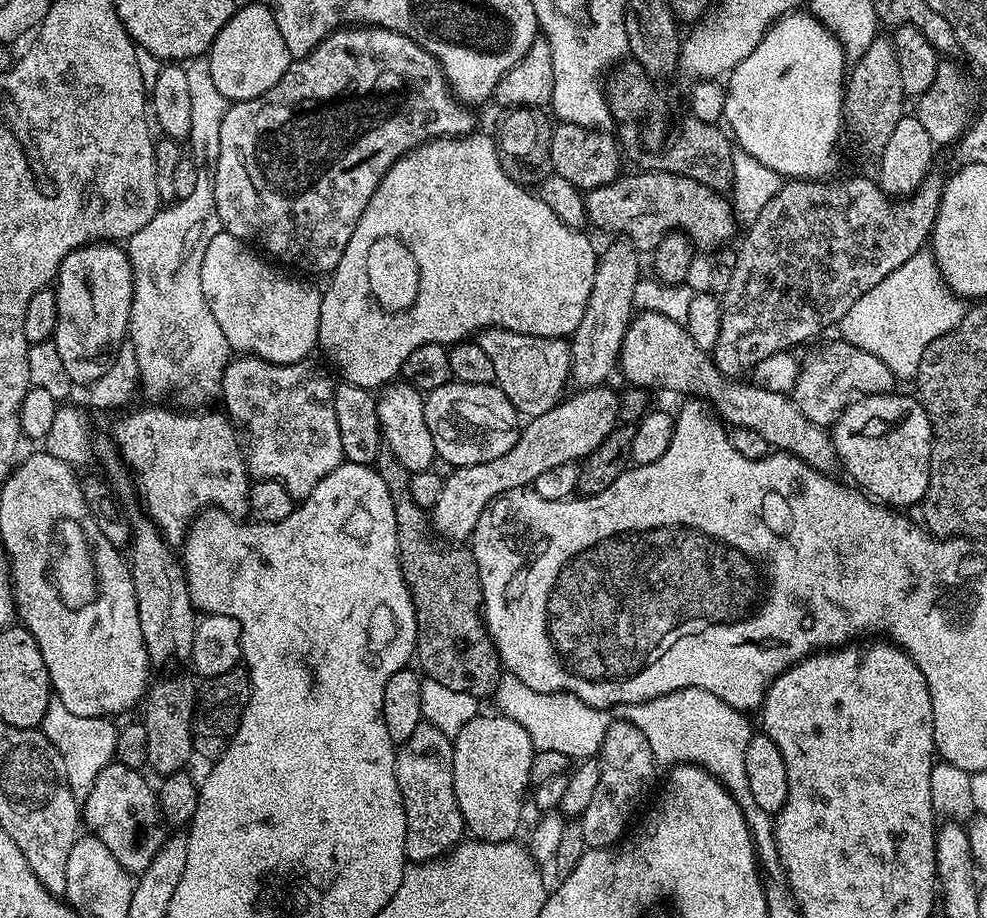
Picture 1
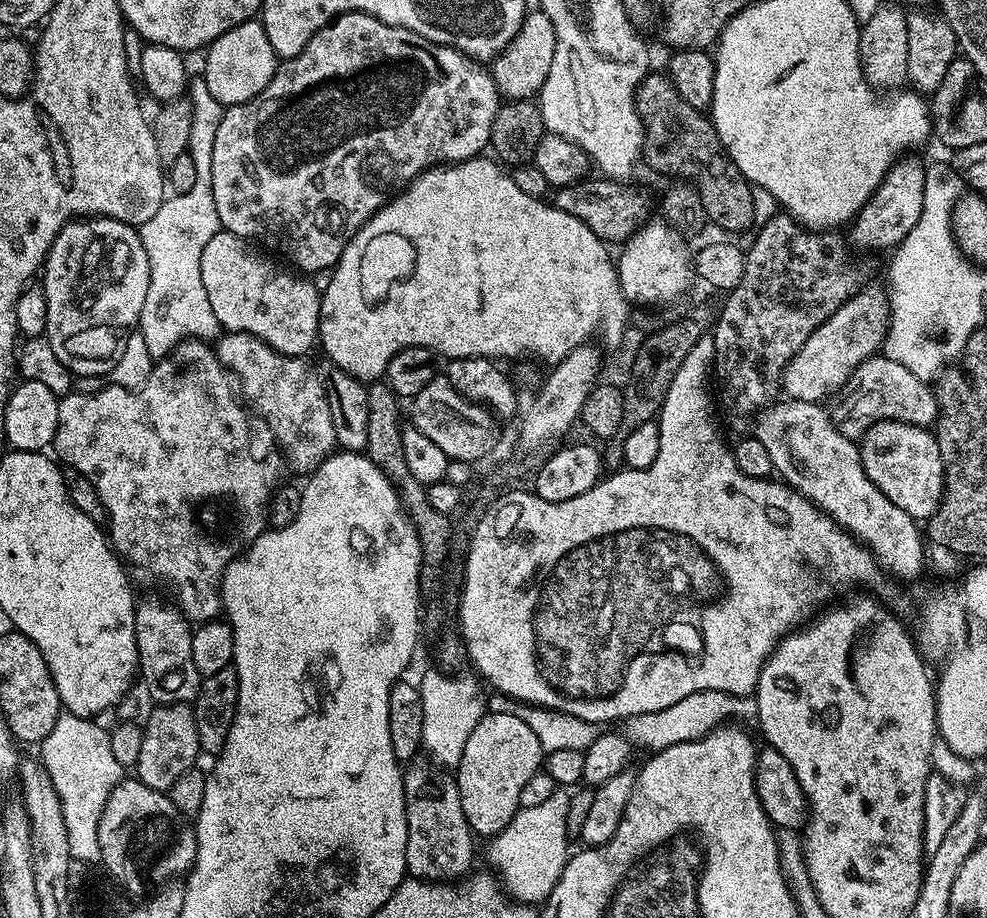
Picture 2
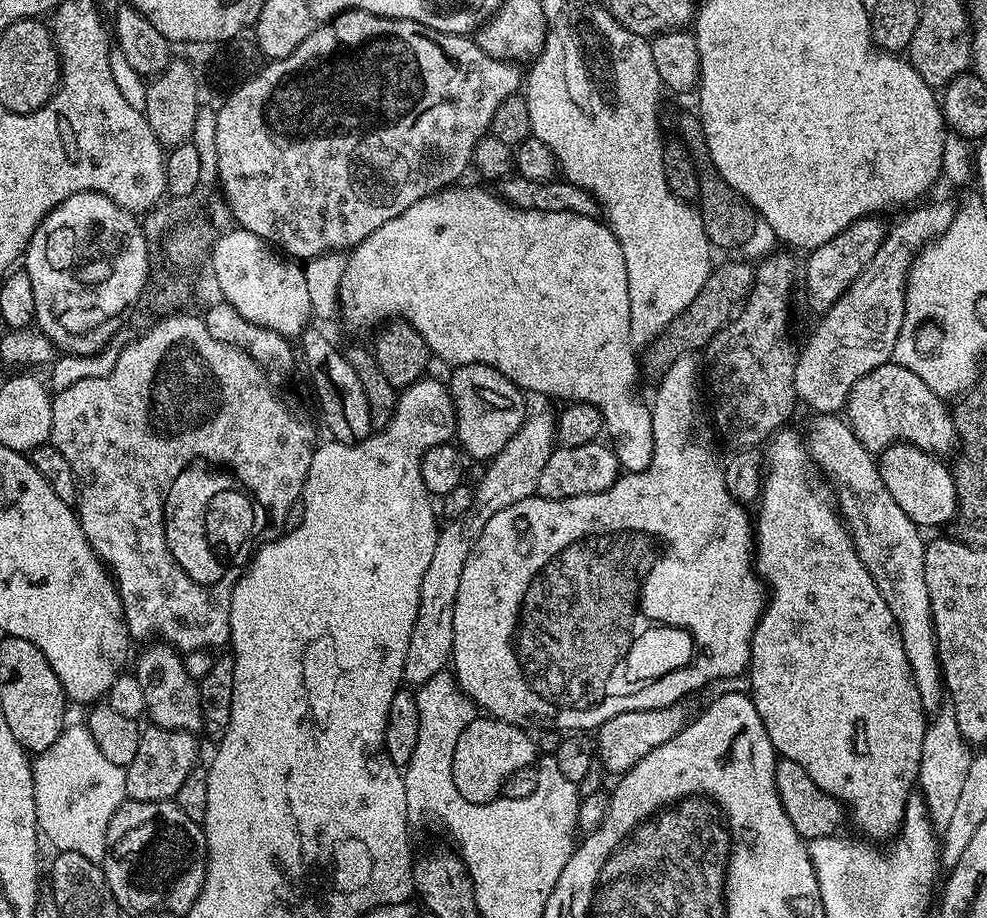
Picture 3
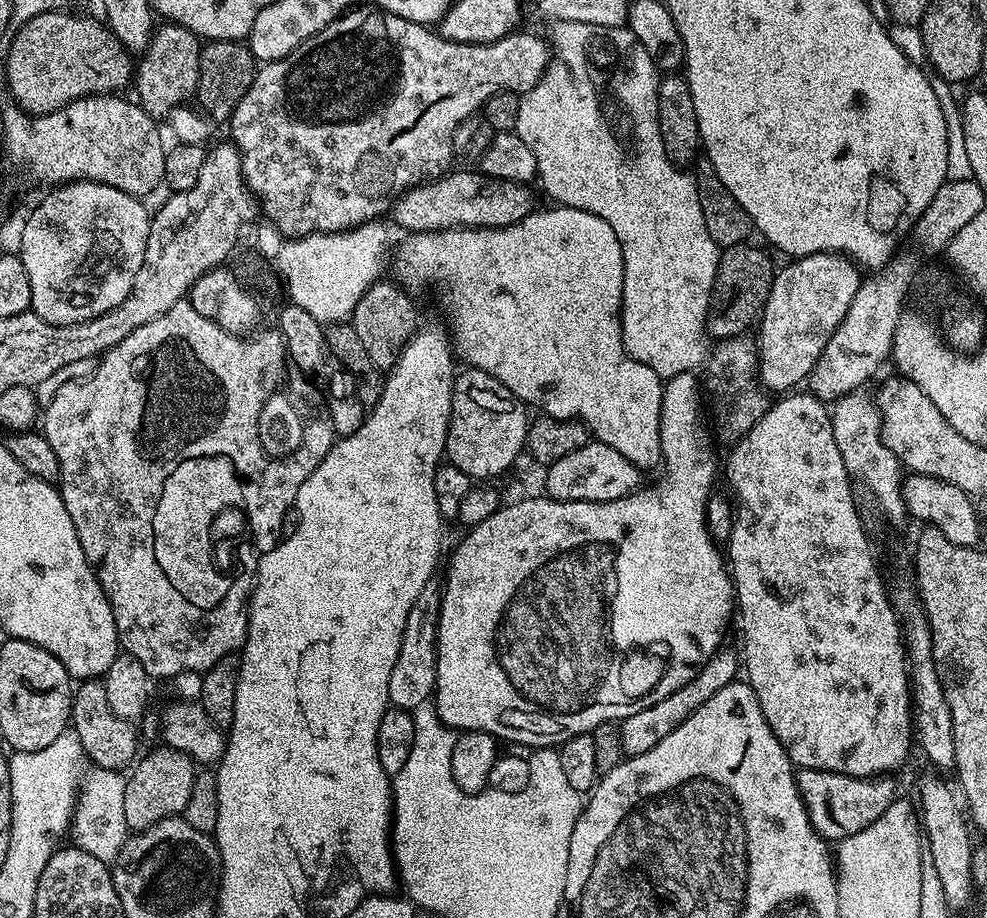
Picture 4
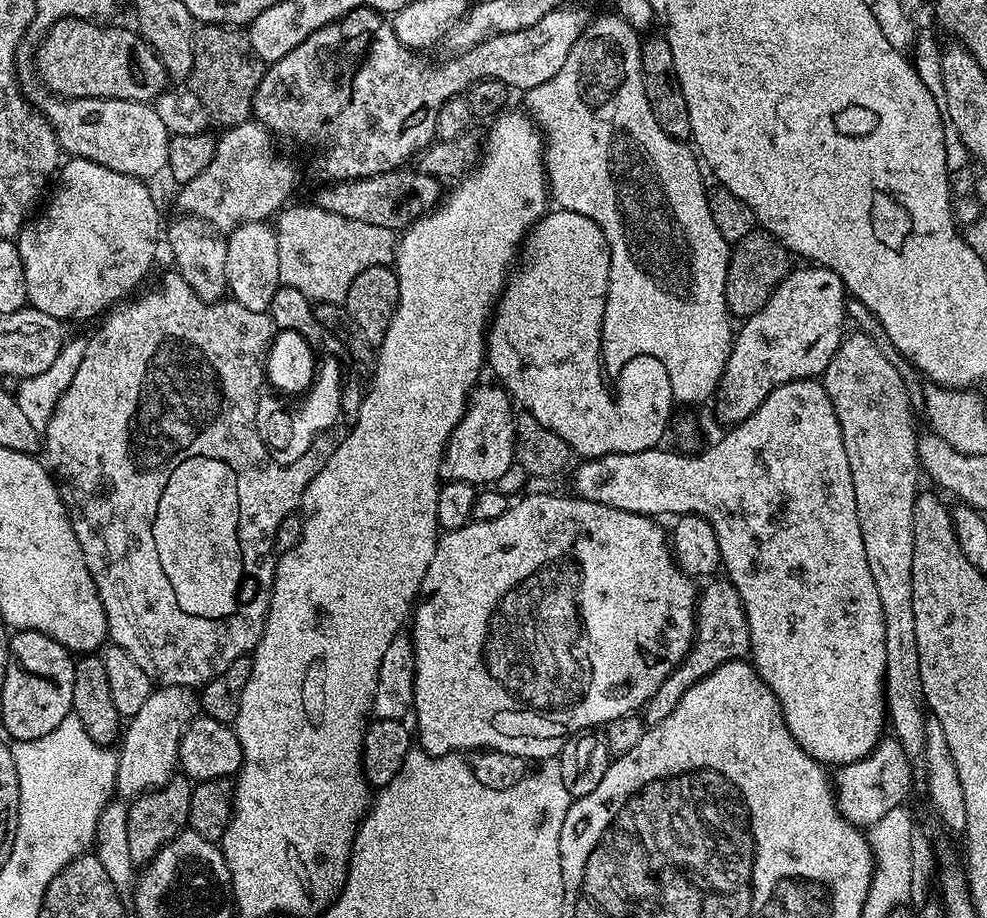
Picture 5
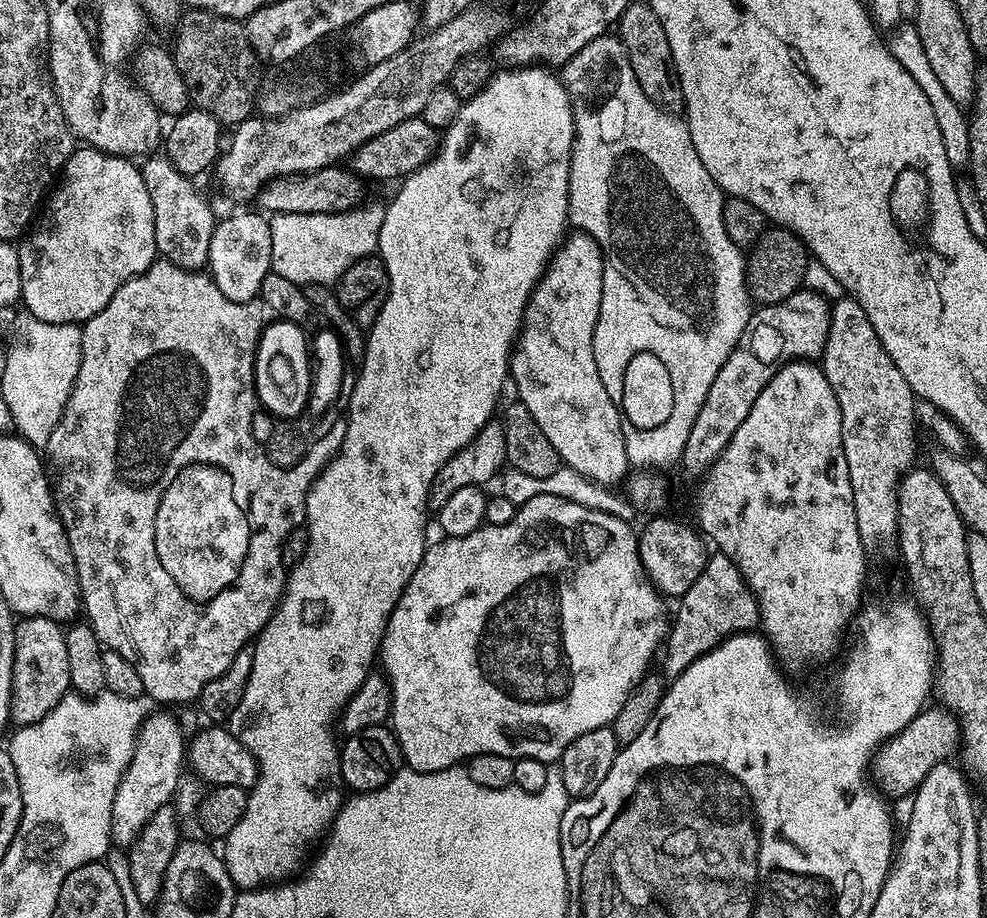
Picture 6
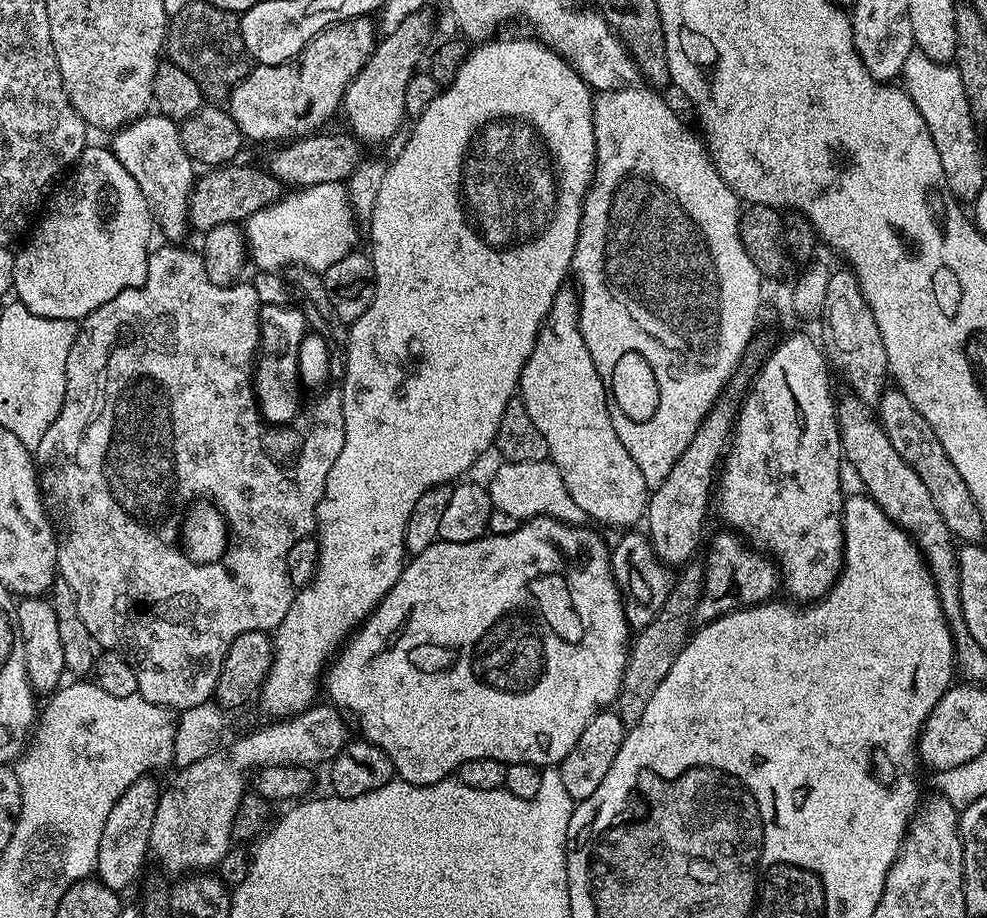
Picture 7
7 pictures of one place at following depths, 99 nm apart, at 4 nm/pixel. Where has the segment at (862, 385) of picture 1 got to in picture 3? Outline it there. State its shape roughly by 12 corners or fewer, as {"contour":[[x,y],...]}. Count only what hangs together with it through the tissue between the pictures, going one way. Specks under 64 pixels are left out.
{"contour":[[889,362],[848,395],[846,419],[873,454],[958,448],[945,401]]}

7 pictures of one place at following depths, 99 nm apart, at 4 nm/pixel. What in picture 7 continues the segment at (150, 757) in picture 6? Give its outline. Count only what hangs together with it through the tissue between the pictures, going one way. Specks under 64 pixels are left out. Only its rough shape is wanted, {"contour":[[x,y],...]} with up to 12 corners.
{"contour":[[134,782],[114,802],[95,875],[123,893],[149,859],[161,785]]}

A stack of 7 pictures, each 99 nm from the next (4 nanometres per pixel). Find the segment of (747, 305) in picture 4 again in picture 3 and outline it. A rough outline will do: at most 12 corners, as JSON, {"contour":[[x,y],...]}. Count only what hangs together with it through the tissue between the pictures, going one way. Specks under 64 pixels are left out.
{"contour":[[717,263],[642,356],[645,377],[707,349],[740,313],[754,268]]}

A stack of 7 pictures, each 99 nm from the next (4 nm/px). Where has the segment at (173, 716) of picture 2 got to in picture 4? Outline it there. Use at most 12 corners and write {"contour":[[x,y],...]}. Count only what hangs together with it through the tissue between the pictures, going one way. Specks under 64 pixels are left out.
{"contour":[[174,748],[145,751],[125,779],[133,833],[180,816],[198,771]]}

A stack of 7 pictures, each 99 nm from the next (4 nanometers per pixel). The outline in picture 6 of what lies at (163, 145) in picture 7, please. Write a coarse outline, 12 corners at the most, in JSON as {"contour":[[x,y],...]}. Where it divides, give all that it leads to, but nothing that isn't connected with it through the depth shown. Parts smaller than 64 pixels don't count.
{"contour":[[163,154],[139,165],[156,251],[195,272],[218,221]]}

